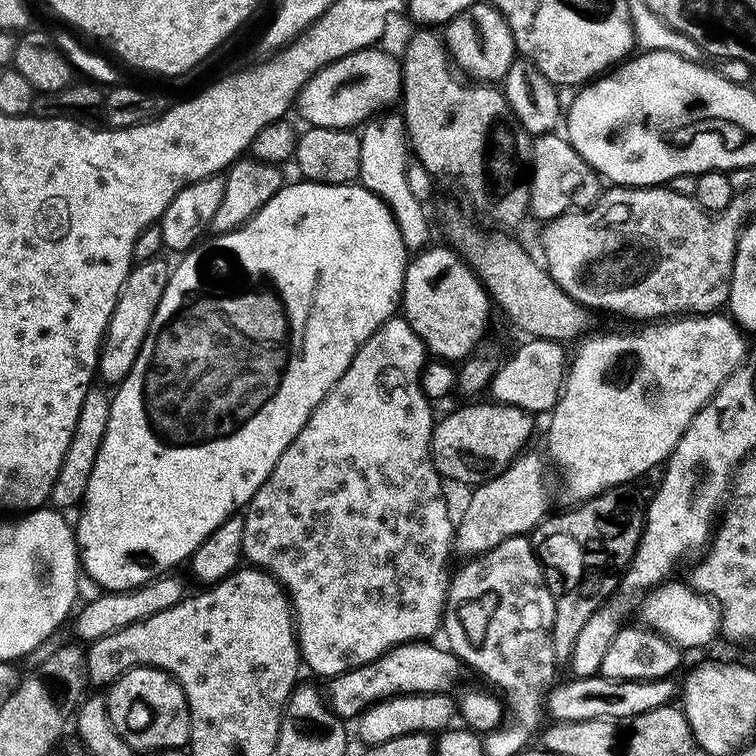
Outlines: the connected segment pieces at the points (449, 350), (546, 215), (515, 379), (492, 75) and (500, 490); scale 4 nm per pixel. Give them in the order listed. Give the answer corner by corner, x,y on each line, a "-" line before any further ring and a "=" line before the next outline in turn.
429,246
417,251
408,261
408,268
404,271
404,295
402,297
402,316
408,325
418,334
425,349
433,357
445,362
463,362
477,351
480,339
488,328
488,315
494,312
487,289
480,281
480,277
469,267
455,247
435,248
=
555,131
533,139
528,206
531,215
536,215
540,222
553,220
555,216
561,216
573,206
580,210
591,208
602,195
600,184
602,185
600,173
588,165
586,158
582,158
578,150
574,150
567,135
=
525,339
525,344
501,363
494,374
490,396
495,403
518,406
533,414
551,413
560,398
566,375
565,345
557,340
=
475,2
468,9
462,10
452,20
443,25
442,35
444,43
448,46
448,55
458,65
461,72
467,74
476,82
500,82
510,70
512,61
517,59
518,53
514,34
510,32
510,26
506,18
490,2
=
532,451
521,452
502,474
471,489
472,497
464,513
458,516
454,528
454,548
459,555
461,552
461,557
480,556
510,538
531,533
545,519
548,512
548,484
544,481
545,457

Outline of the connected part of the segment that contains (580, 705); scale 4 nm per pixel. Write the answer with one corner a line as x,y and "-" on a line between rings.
599,674
595,676
582,676
579,678
568,678
568,681
563,684
563,682
557,683
555,686
548,689
546,693
546,712
549,717
553,721
558,720
568,720
569,722
582,722
583,720
589,720
590,718
634,718
634,714
646,714
646,710
658,710
658,706
662,706
663,704
671,704
673,703
674,697
672,695
677,695
678,692
678,684
675,679
665,678
662,680
611,680
610,678
606,678
605,676
601,676

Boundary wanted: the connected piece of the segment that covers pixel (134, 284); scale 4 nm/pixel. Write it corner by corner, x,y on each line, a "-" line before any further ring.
164,258
136,264
128,273
126,282
118,294
118,302
114,302
114,314
110,314
100,346
98,376
105,385
118,385
124,381
126,374
130,374
134,358
138,358
138,350
142,350
142,342
146,342
150,322
154,322
158,302
162,302
162,294
168,285
169,275
170,264
167,264

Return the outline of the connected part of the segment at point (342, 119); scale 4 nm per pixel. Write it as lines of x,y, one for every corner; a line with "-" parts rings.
373,46
346,54
346,58
330,62
311,76
306,86
302,86
294,105
295,111
300,111
305,120
303,123
314,128
355,129
383,113
387,104
395,100
397,103
402,96
401,61
382,49

